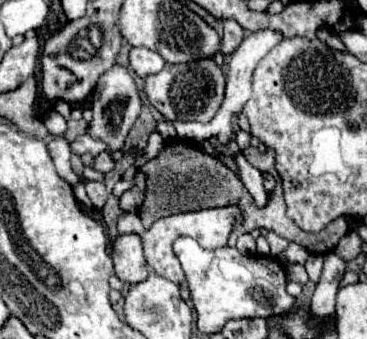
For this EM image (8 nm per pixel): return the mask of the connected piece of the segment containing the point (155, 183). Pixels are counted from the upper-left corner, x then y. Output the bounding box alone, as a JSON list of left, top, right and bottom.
[138,141,348,253]

